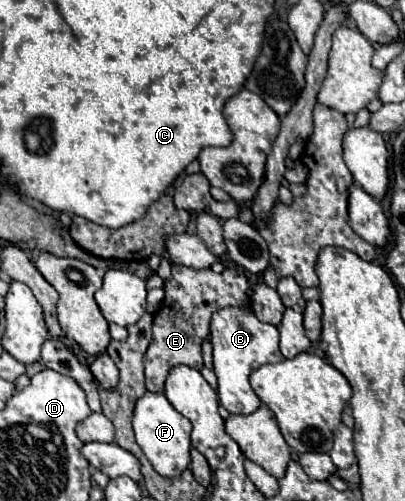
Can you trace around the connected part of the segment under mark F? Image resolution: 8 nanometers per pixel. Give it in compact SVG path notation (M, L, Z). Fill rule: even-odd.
M145 393L137 405L133 415L133 431L139 447L147 455L153 469L163 477L179 477L189 467L189 451L191 451L191 421L185 419L161 393Z

